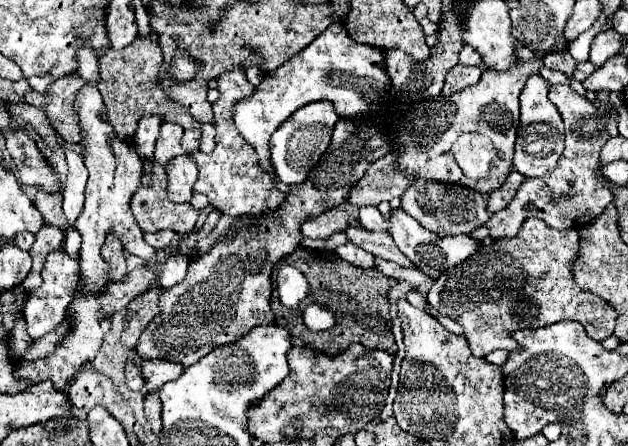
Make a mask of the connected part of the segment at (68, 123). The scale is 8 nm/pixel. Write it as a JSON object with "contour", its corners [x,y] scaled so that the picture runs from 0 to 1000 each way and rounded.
{"contour":[[[123,164],[104,168],[91,177],[75,209],[56,209],[46,204],[40,213],[40,231],[56,235],[59,244],[72,249],[81,280],[104,307],[110,321],[126,321],[129,307],[129,285],[126,285],[126,262],[119,244],[119,222],[129,200],[129,173]]]}

